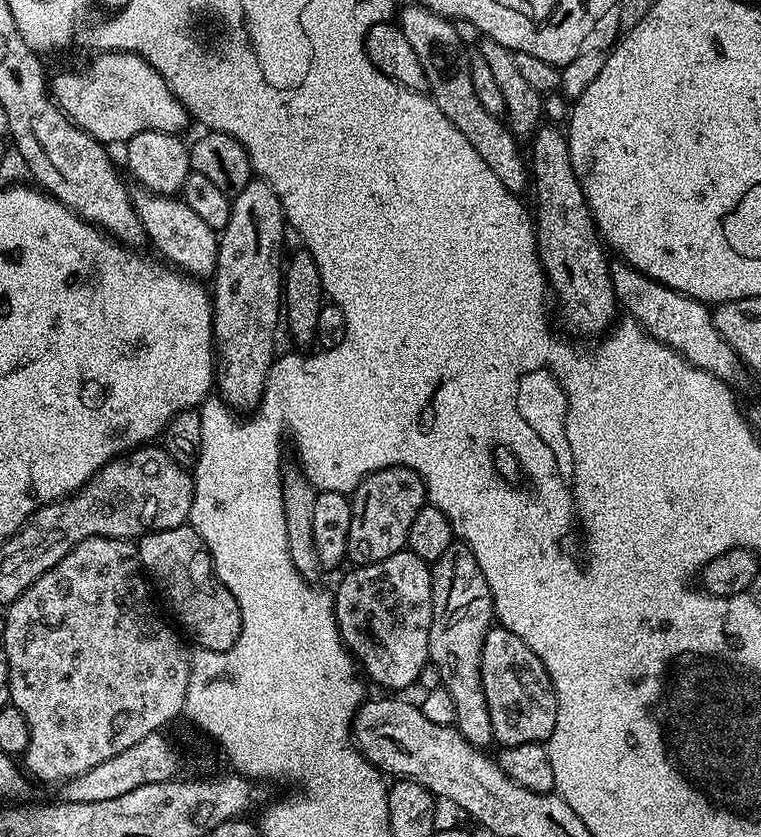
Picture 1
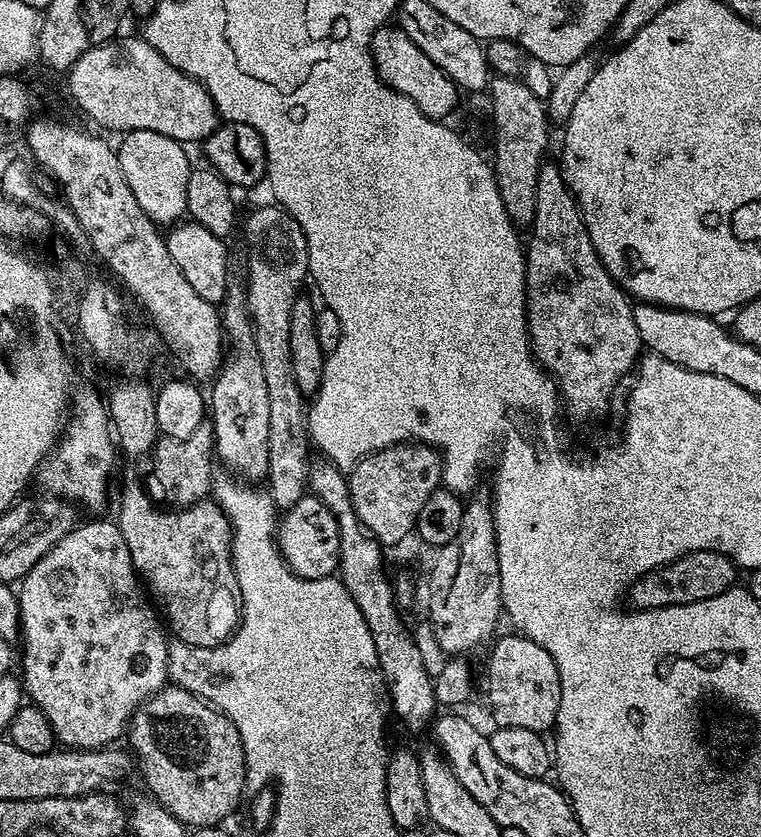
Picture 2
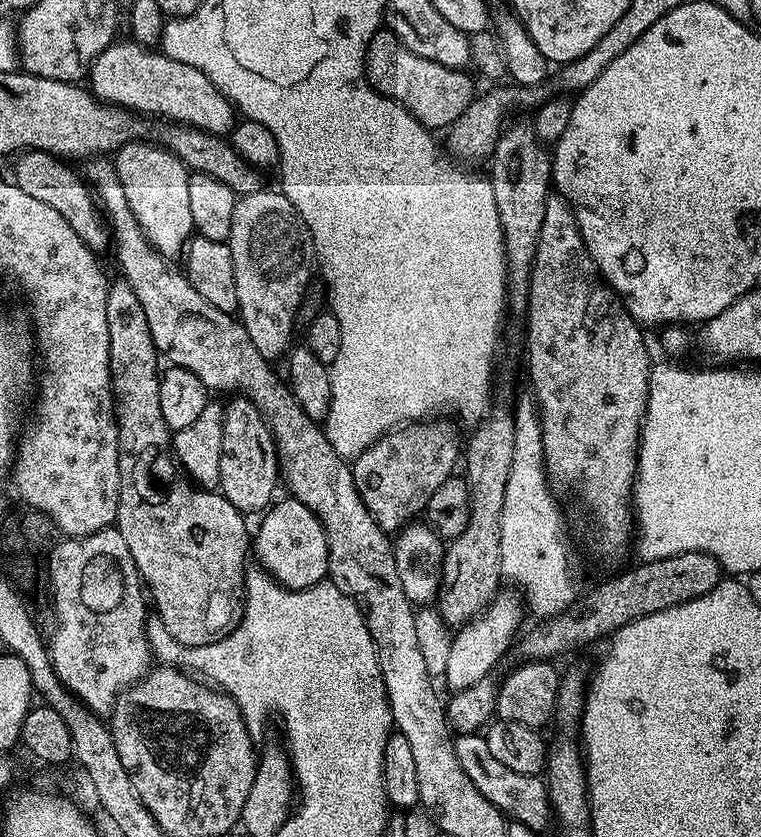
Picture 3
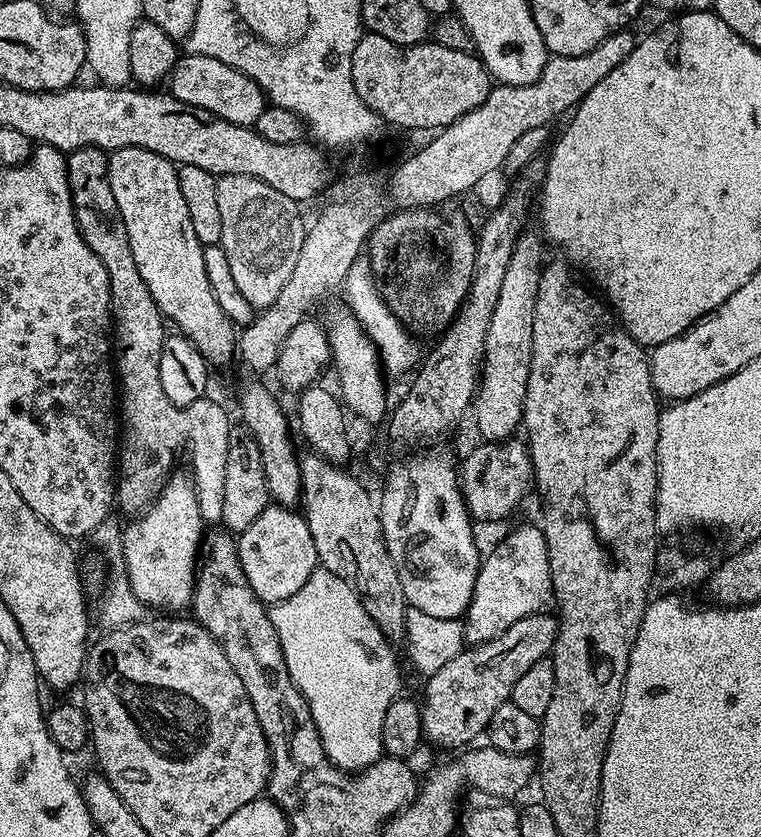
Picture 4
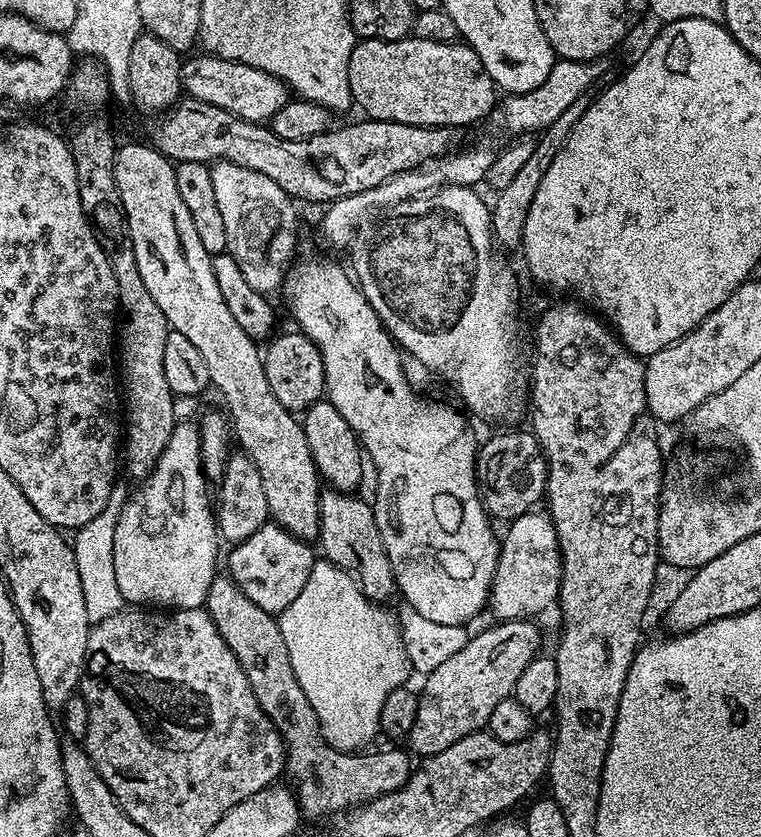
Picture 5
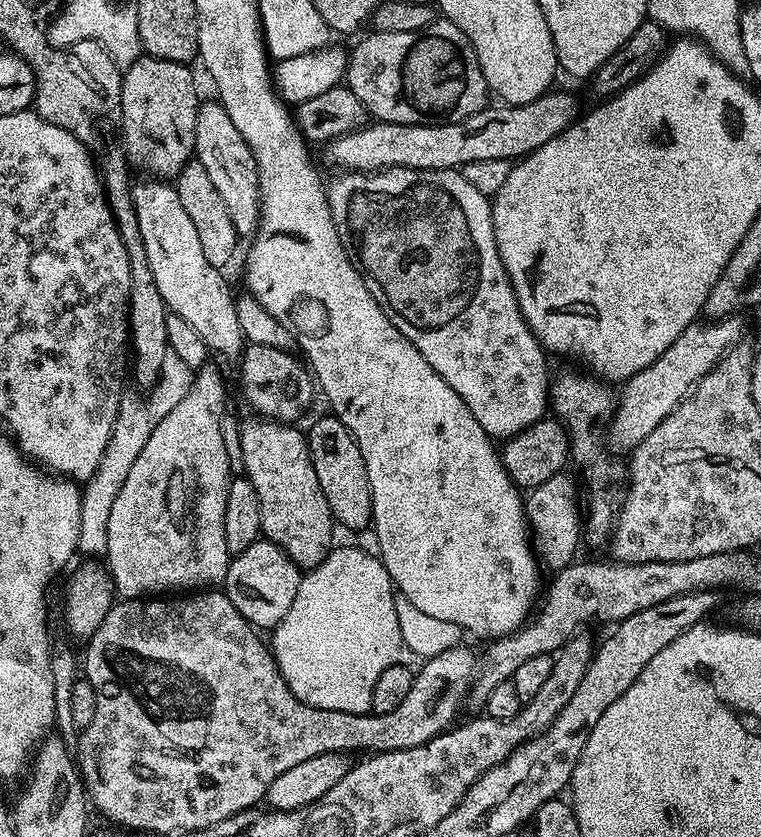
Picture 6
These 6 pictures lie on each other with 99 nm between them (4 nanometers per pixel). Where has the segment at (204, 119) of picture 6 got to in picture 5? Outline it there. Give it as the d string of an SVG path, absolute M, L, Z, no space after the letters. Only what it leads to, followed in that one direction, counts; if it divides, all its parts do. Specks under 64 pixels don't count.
M217 159L211 169L214 198L226 226L227 255L238 262L242 278L246 278L254 290L270 294L281 285L285 264L297 241L297 234L291 231L292 215L297 212L293 199L282 186L266 178L266 174L234 161Z

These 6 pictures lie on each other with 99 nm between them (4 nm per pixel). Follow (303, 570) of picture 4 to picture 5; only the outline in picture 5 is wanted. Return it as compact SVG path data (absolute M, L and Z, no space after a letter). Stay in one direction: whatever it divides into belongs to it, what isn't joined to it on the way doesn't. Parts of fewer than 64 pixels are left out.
M275 522L263 524L250 538L235 545L228 556L230 579L240 588L242 594L262 610L279 614L284 612L302 594L302 586L312 573L314 557L307 543L291 536L285 528Z

